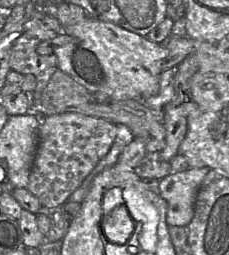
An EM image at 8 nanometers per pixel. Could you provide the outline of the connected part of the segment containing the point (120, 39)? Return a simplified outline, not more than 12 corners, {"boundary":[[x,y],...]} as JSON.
{"boundary":[[88,16],[58,69],[94,97],[158,93],[163,44]]}

